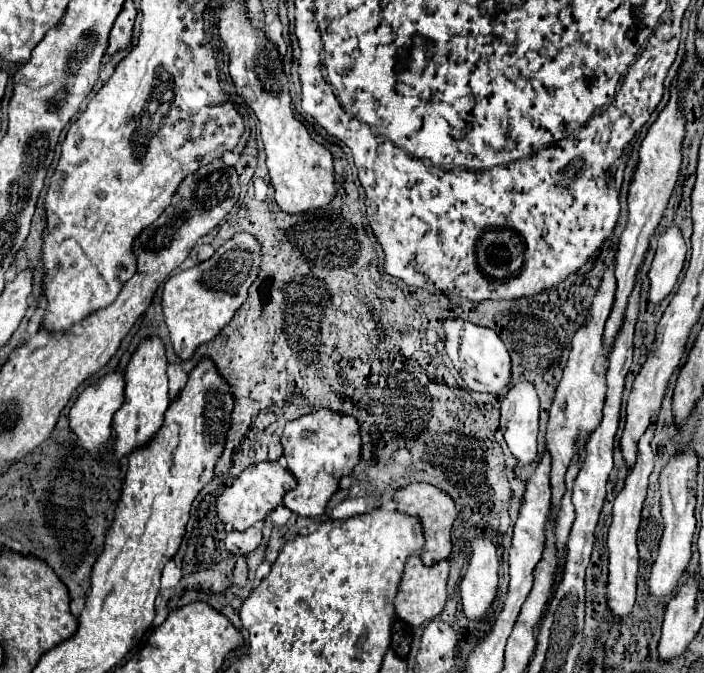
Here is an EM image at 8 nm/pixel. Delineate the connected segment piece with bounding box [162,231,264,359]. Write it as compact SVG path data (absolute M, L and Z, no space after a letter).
M242 231L224 241L210 259L172 275L164 283L162 311L174 351L180 359L188 359L200 343L214 339L218 331L230 323L238 307L244 305L252 281L258 277L262 255L262 243L254 235Z

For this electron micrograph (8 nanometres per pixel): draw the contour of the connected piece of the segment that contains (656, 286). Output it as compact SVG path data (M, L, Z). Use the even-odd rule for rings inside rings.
M678 227L666 229L666 233L660 235L656 255L650 267L650 303L660 305L676 287L678 275L684 267L686 259L686 245L682 239L682 233Z

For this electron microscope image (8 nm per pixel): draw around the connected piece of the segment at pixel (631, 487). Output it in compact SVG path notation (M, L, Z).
M654 425L646 431L638 445L638 459L636 467L628 473L624 489L614 501L612 509L612 525L608 531L608 551L610 551L610 565L608 565L608 585L606 585L606 599L608 607L612 609L614 617L624 619L632 613L632 607L636 603L636 579L638 579L638 547L636 547L636 531L640 523L640 511L646 499L646 489L648 489L648 477L654 469L654 453L650 449L650 441L654 435Z

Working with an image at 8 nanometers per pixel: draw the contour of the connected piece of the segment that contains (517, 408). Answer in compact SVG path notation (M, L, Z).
M518 383L502 399L500 429L520 465L538 457L538 397L532 385Z

